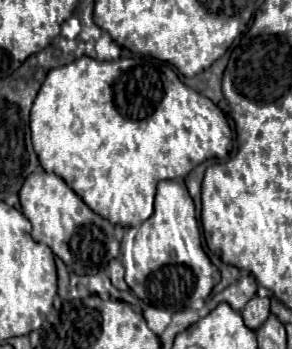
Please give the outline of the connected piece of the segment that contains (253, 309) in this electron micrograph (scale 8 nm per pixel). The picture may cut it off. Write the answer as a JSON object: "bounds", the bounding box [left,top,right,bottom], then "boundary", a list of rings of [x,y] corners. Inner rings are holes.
{"bounds":[242,295,270,331],"boundary":[[[254,295],[254,297],[246,303],[246,307],[242,309],[242,317],[244,317],[246,327],[250,327],[250,329],[254,329],[254,331],[266,321],[268,315],[270,315],[270,299],[268,299],[268,297],[258,297],[258,295]]]}

